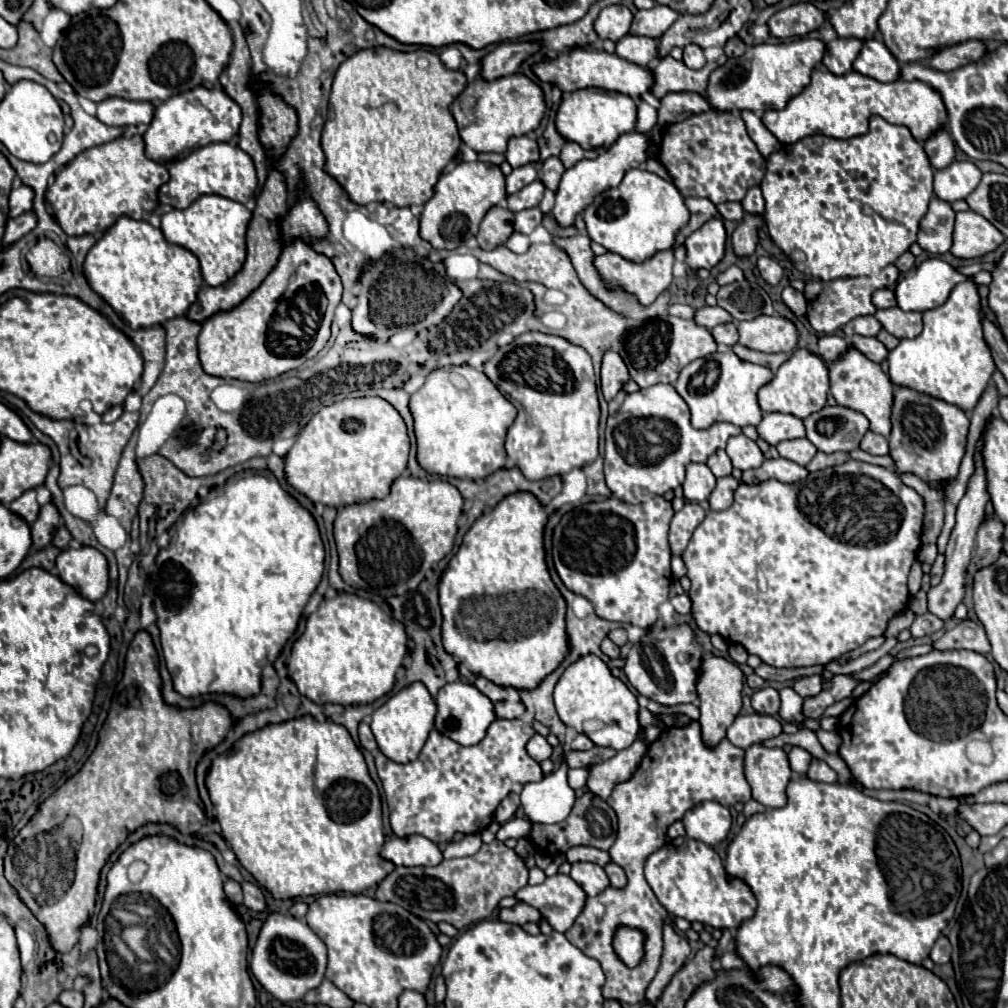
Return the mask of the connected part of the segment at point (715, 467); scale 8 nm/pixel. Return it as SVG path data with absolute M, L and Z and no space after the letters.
M719 450L719 452L711 454L709 460L707 460L707 466L711 468L711 472L713 472L717 478L721 478L721 476L729 476L731 470L733 470L731 460L729 460L729 456L727 456L725 450Z

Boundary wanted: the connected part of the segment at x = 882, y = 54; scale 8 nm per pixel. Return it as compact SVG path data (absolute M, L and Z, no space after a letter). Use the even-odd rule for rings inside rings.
M875 38L863 42L863 48L853 62L853 70L879 82L893 82L899 78L899 62L885 44Z

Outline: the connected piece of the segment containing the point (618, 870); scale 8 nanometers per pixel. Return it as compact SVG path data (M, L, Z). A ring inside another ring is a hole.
M609 862L609 864L605 866L605 872L607 872L609 882L611 882L611 886L613 886L613 888L623 888L623 886L627 884L627 876L625 876L623 868L621 868L621 866L617 866L615 862Z

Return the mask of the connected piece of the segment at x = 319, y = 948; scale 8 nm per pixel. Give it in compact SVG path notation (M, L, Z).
M279 912L271 914L255 942L251 952L251 972L259 984L281 1002L297 1002L311 988L317 988L325 976L327 966L327 948L319 936L303 922L293 916L283 916Z

